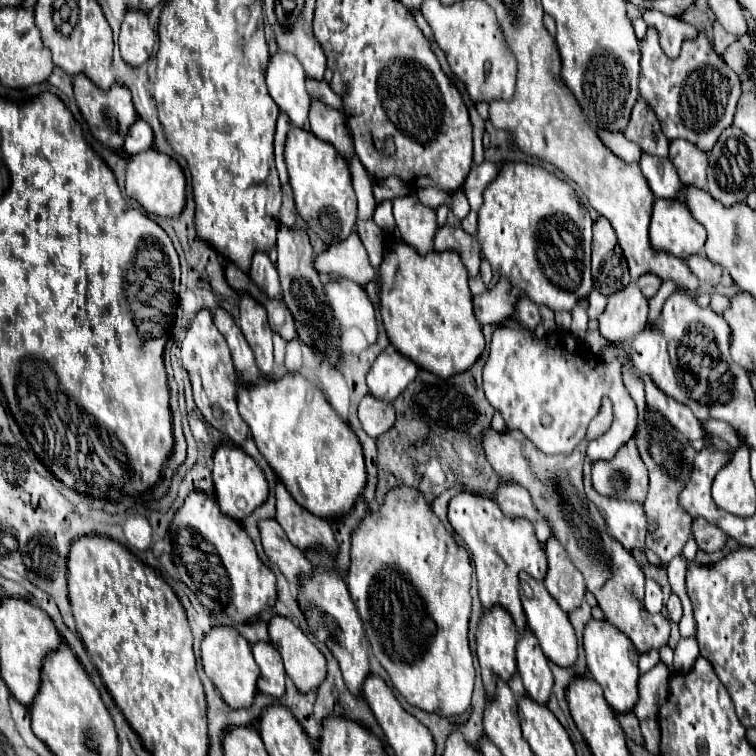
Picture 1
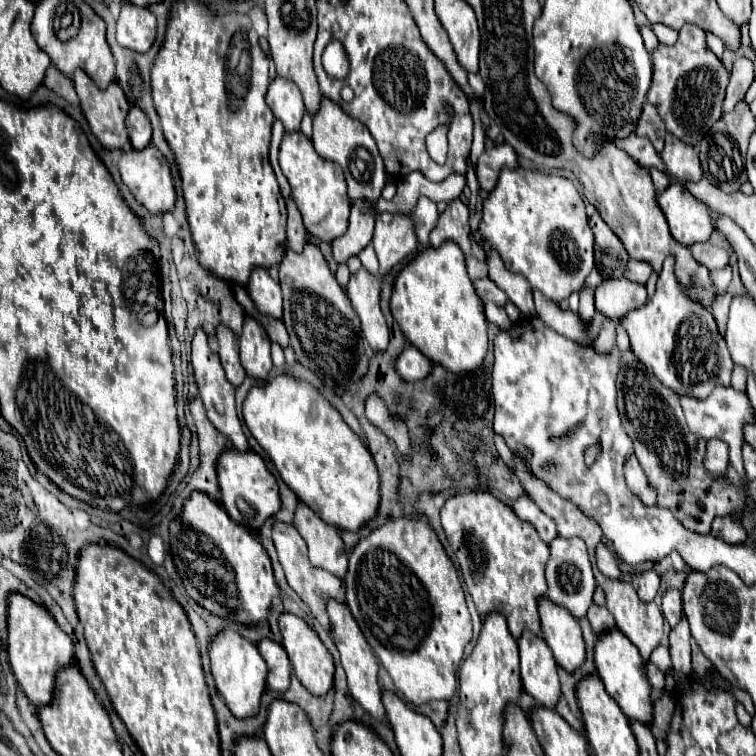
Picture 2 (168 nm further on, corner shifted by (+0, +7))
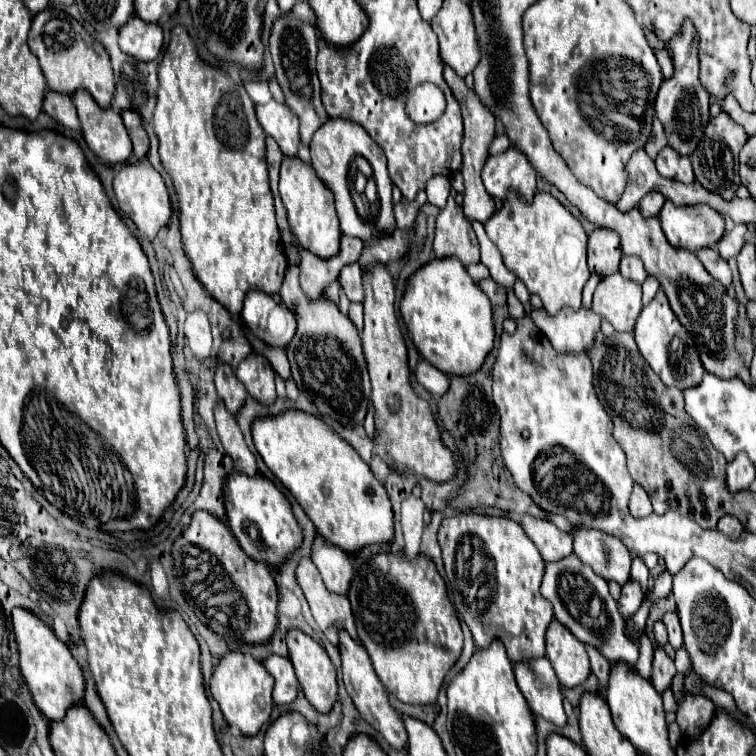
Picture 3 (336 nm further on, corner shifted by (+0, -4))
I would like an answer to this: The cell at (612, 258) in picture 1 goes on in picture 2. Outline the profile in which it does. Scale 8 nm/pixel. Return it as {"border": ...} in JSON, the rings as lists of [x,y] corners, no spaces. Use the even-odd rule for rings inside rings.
{"border":[[[593,213],[589,217],[589,225],[595,235],[595,267],[599,269],[603,279],[623,277],[629,255],[621,239],[611,231],[611,227],[601,219],[599,213]]]}

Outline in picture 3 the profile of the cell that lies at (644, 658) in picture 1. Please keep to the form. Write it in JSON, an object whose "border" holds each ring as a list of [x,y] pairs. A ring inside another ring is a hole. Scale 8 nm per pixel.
{"border":[[[677,674],[673,678],[673,692],[677,698],[677,724],[685,732],[687,738],[699,736],[705,726],[709,726],[713,714],[715,714],[715,704],[707,696],[695,696],[685,690],[685,678]]]}

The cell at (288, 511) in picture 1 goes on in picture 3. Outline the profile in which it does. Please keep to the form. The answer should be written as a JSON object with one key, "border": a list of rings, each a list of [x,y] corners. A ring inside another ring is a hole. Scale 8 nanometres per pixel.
{"border":[[[317,534],[311,550],[311,560],[317,566],[329,592],[347,594],[353,578],[353,566],[347,552],[329,544],[321,534]]]}

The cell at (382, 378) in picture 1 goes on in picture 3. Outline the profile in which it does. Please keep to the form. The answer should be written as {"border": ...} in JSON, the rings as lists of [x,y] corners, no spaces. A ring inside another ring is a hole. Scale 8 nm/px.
{"border":[[[421,360],[421,362],[417,364],[415,380],[417,380],[425,390],[429,390],[429,392],[435,394],[435,396],[445,394],[447,388],[449,388],[449,376],[443,374],[443,372],[439,372],[435,366],[431,366],[431,364],[425,362],[425,360]]]}

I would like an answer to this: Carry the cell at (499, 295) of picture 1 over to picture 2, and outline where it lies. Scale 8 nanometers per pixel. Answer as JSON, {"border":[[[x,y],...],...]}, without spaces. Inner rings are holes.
{"border":[[[477,279],[475,281],[475,289],[477,289],[477,295],[481,297],[483,303],[495,303],[495,305],[505,305],[507,303],[507,295],[505,291],[501,291],[491,279]]]}

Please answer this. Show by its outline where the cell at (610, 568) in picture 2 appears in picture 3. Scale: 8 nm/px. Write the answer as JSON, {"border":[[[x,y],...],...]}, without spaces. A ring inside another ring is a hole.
{"border":[[[629,580],[623,590],[621,590],[621,600],[619,600],[619,612],[623,616],[635,614],[643,602],[643,588],[637,580]]]}

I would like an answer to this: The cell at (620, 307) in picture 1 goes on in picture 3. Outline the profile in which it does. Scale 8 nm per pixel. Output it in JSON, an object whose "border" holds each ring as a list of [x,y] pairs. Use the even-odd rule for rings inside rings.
{"border":[[[619,272],[605,276],[593,294],[593,312],[597,312],[601,318],[609,320],[617,332],[621,332],[621,334],[633,332],[635,320],[639,318],[639,312],[641,312],[641,286],[633,284],[629,280],[623,280]]]}

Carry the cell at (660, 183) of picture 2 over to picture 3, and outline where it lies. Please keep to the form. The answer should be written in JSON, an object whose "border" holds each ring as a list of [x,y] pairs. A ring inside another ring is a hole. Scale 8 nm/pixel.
{"border":[[[649,192],[639,202],[639,208],[641,208],[643,216],[657,216],[661,212],[663,204],[665,204],[665,196],[661,196],[661,192]]]}

